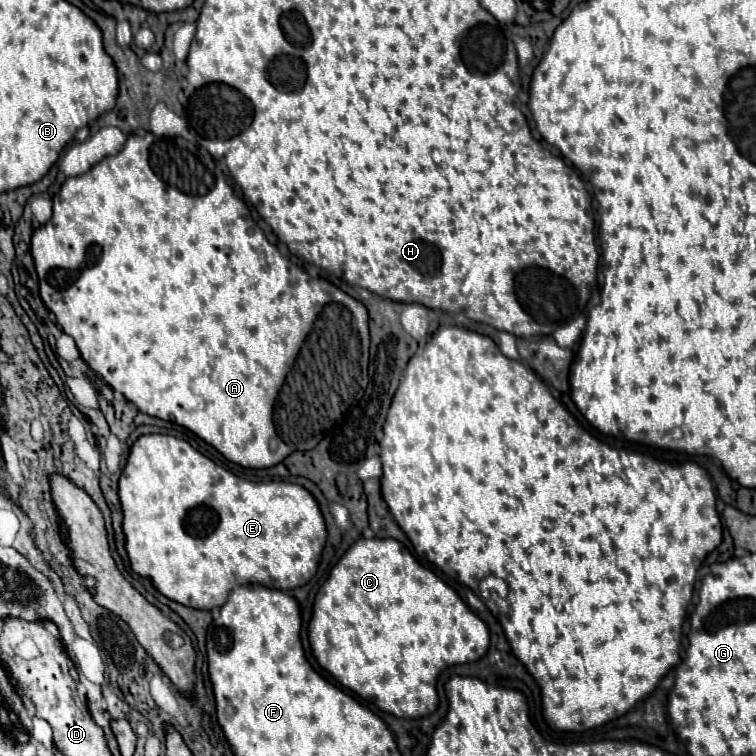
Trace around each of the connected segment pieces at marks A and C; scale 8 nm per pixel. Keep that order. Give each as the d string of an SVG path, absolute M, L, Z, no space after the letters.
M131 133L127 137L127 143L125 147L117 153L117 155L109 155L105 159L101 159L93 169L89 169L87 173L79 175L79 177L69 177L61 191L59 191L59 201L61 201L61 211L53 211L53 217L47 225L39 227L35 233L33 233L33 239L31 239L31 253L33 253L33 259L35 259L35 267L37 267L37 275L39 275L39 291L41 291L41 299L43 303L47 305L47 309L51 309L57 317L57 323L65 329L67 335L71 335L81 351L81 357L87 361L87 365L99 373L115 391L123 393L127 401L135 403L137 409L141 413L147 413L147 415L153 415L153 417L159 417L163 421L167 421L167 417L171 421L175 421L177 425L183 425L187 427L189 431L193 431L195 435L199 435L203 441L207 441L209 445L213 445L221 455L225 455L229 461L237 463L237 465L243 465L243 467L251 467L251 469L261 469L261 467L273 467L277 463L281 463L289 453L293 451L307 451L307 449L313 449L327 433L339 429L339 427L345 427L345 421L347 421L347 415L351 413L351 409L357 405L361 407L361 403L355 403L355 401L361 401L363 397L363 391L367 389L369 385L369 375L367 375L367 367L369 367L369 329L367 329L367 309L361 301L349 297L347 293L343 293L341 289L337 289L333 283L325 281L322 278L311 278L303 269L299 269L297 265L293 265L287 257L283 257L279 253L279 249L275 245L271 245L265 237L265 233L258 227L257 223L252 219L250 210L235 195L233 187L227 183L225 179L225 173L223 173L223 161L219 157L213 157L209 151L205 151L203 147L199 147L197 143L189 143L185 141L183 137L155 137L153 133L145 133L145 135L135 135Z
M359 539L317 591L309 643L317 663L365 703L395 717L419 719L431 715L439 705L437 677L443 669L477 661L487 653L487 631L487 625L463 603L457 591L419 565L405 545L395 539Z

